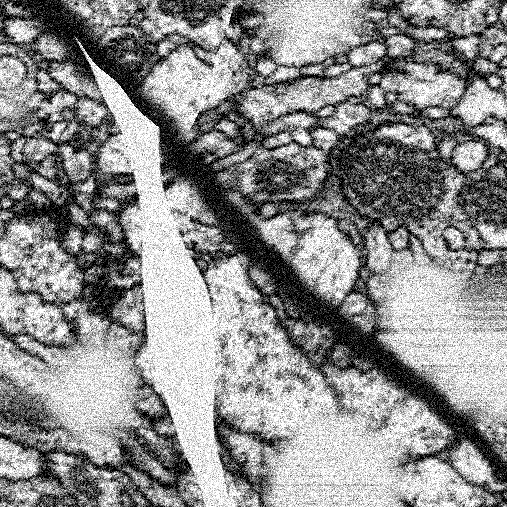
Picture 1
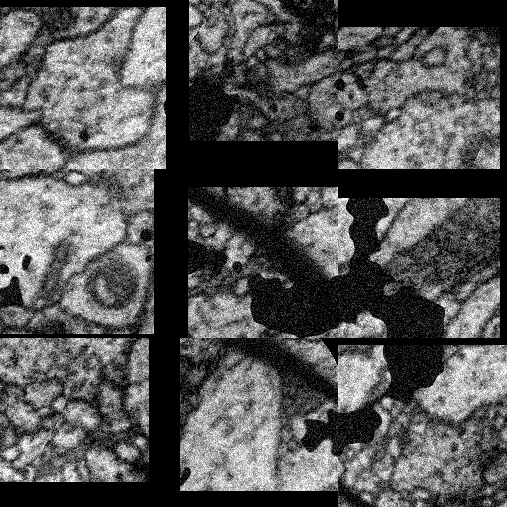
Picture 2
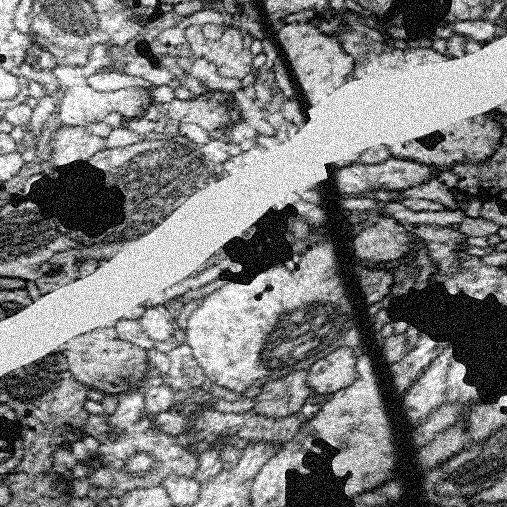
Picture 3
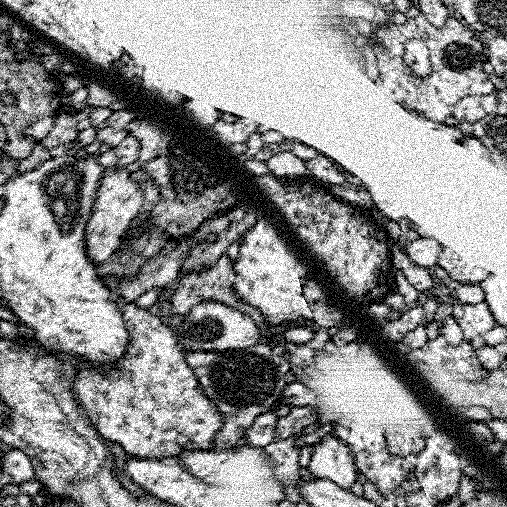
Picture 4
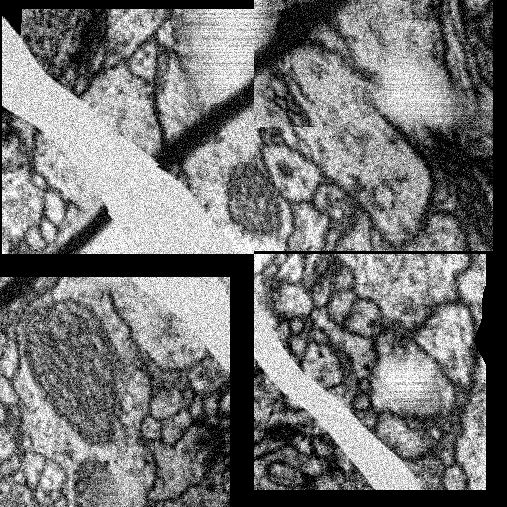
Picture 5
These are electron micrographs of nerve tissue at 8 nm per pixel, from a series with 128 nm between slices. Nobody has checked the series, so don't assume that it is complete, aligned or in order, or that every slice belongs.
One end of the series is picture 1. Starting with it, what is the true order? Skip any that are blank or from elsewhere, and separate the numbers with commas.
1, 3, 5, 2, 4

